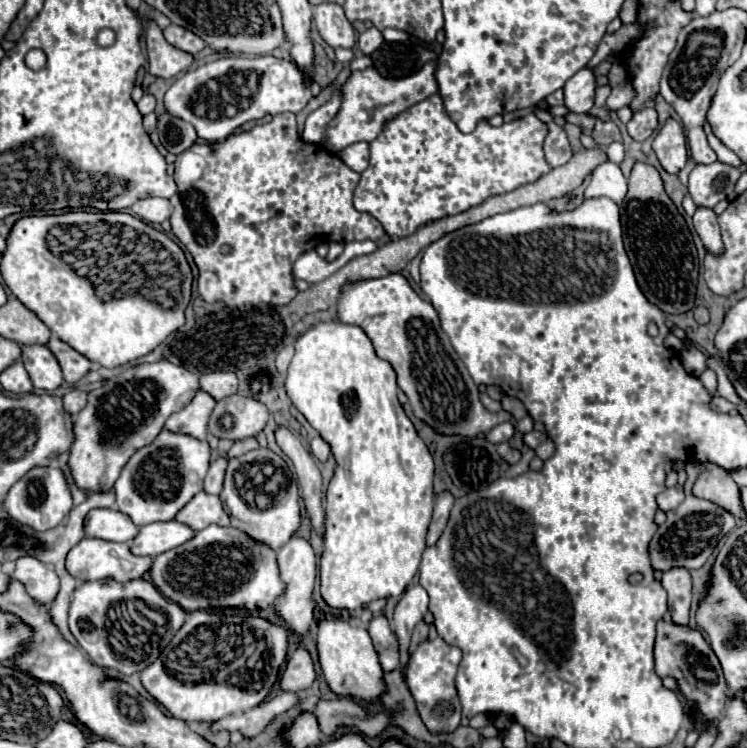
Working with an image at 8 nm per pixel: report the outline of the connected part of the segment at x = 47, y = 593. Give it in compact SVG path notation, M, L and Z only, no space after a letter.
M19 558L13 578L19 580L27 594L43 606L49 606L59 592L57 574L43 562L37 562L37 558Z

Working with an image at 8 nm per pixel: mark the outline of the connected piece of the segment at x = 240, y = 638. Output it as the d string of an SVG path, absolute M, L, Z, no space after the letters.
M209 610L187 612L185 626L175 634L169 646L161 652L161 658L153 666L141 672L141 682L145 690L163 704L179 720L197 720L197 722L215 722L229 714L247 712L259 706L273 684L279 678L281 666L287 656L287 630L281 624L273 624L265 618L255 616L229 616Z

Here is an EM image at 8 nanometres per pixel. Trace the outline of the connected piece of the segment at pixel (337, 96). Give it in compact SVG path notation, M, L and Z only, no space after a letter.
M337 88L337 92L331 96L331 100L327 104L323 104L321 108L317 108L315 112L311 112L307 117L302 133L302 139L309 144L321 144L323 140L323 132L325 132L327 124L336 116L341 108L341 88Z

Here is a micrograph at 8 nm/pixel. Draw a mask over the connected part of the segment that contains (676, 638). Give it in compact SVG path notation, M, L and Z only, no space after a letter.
M659 620L657 638L655 638L655 672L661 678L665 678L665 676L675 678L677 690L689 700L687 704L699 708L699 710L695 710L695 708L687 710L687 716L691 718L691 726L697 732L701 732L707 722L717 720L717 716L721 714L721 706L725 706L725 702L727 702L729 686L721 672L721 664L719 664L715 652L711 650L711 646L705 642L701 630Z

